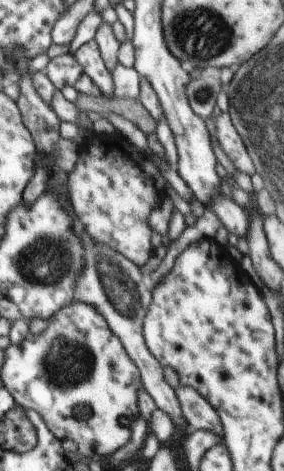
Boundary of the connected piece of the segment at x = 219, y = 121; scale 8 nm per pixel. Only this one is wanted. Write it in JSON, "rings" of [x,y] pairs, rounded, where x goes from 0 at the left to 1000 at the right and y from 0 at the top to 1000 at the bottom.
{"rings":[[[785,238],[764,251],[754,251],[764,274],[764,295],[799,333],[824,346],[827,355],[849,367],[870,367],[887,374],[901,367],[901,355],[873,316],[859,306],[859,295],[842,287],[817,253],[799,238]]]}

